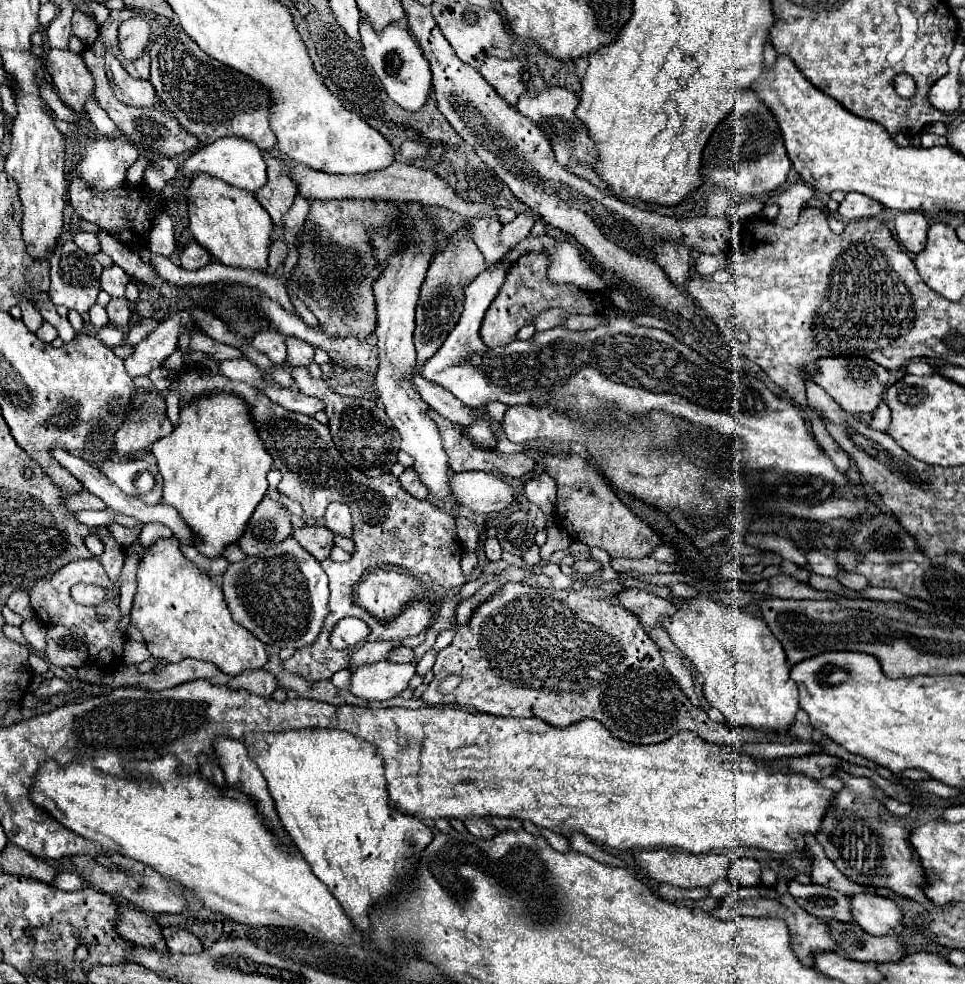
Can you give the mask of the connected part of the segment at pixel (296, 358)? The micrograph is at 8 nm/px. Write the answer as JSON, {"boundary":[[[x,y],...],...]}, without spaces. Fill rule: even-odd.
{"boundary":[[[287,338],[285,340],[287,344],[287,362],[297,366],[309,366],[313,362],[313,354],[315,354],[315,348],[311,348],[307,342],[299,340],[299,338]]]}

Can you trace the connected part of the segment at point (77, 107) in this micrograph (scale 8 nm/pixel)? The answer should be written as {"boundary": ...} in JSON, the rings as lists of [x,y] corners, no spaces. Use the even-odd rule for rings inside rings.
{"boundary":[[[49,50],[45,70],[63,104],[75,112],[85,112],[83,104],[87,96],[93,96],[93,78],[83,58],[71,50]]]}

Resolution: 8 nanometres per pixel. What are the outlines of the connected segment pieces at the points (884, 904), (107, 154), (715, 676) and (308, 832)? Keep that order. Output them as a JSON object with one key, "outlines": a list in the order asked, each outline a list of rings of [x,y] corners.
{"outlines":[[[[861,892],[849,898],[851,898],[851,916],[867,934],[901,936],[905,932],[901,924],[903,914],[893,900],[883,898],[877,892]]],[[[79,136],[75,140],[75,150],[79,152],[77,162],[81,178],[97,192],[117,188],[125,182],[125,174],[133,160],[139,156],[135,144],[125,136],[119,138],[99,138],[87,144],[87,138]]],[[[697,594],[695,598],[681,600],[677,614],[667,618],[667,622],[663,622],[663,628],[673,644],[691,660],[695,670],[703,676],[703,694],[713,708],[722,712],[726,722],[745,724],[749,728],[769,728],[773,732],[789,730],[799,710],[797,686],[789,678],[789,664],[783,646],[759,616],[747,612],[745,606],[731,608],[723,606],[719,600],[713,600],[709,594]]],[[[309,728],[309,730],[289,730],[289,732],[255,732],[255,734],[245,734],[243,738],[249,758],[259,766],[261,774],[267,780],[267,788],[269,794],[275,800],[275,808],[277,808],[277,816],[281,820],[283,830],[289,834],[289,838],[293,840],[295,848],[303,854],[303,858],[309,862],[313,874],[331,890],[331,894],[339,900],[339,904],[343,906],[343,910],[347,912],[347,916],[353,920],[353,924],[359,930],[369,930],[369,910],[373,906],[377,906],[377,902],[383,902],[385,898],[391,898],[391,894],[395,894],[399,890],[399,880],[403,880],[409,872],[415,870],[415,862],[419,862],[421,852],[425,850],[425,846],[431,842],[433,834],[431,830],[417,818],[395,810],[389,804],[389,794],[387,794],[387,786],[385,786],[385,768],[383,768],[383,760],[379,760],[379,754],[375,750],[373,744],[349,734],[349,732],[341,732],[341,730],[329,730],[329,728]]]]}

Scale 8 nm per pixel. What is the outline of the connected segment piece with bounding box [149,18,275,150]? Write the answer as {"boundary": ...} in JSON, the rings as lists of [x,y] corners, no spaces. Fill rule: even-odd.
{"boundary":[[[171,18],[167,26],[155,32],[155,36],[151,38],[149,56],[151,56],[149,80],[155,86],[159,100],[175,114],[175,118],[179,120],[183,128],[187,128],[191,134],[199,138],[199,142],[203,142],[203,148],[223,136],[243,136],[255,142],[259,150],[269,150],[271,146],[275,146],[275,134],[269,128],[269,98],[265,90],[255,80],[247,78],[245,74],[239,74],[233,68],[209,58],[209,54],[205,54],[193,42],[193,38],[183,32],[183,28],[179,26],[175,18]]]}

